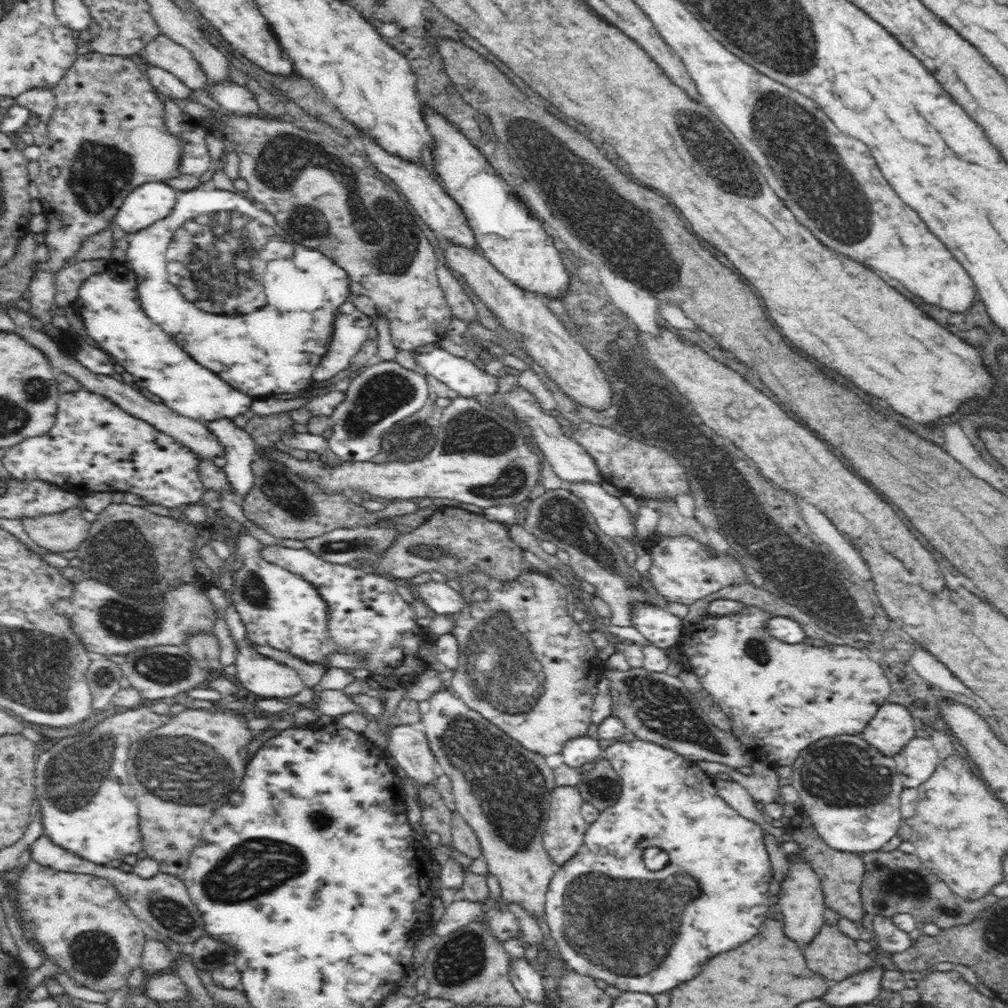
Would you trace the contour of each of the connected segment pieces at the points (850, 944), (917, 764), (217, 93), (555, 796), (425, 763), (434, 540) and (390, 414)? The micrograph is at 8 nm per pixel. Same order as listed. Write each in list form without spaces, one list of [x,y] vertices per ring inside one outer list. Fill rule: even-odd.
[[[822,926],[820,932],[816,934],[816,938],[804,948],[804,958],[806,958],[806,964],[810,970],[818,972],[820,976],[824,976],[836,984],[858,974],[858,972],[866,972],[866,970],[876,968],[876,962],[868,954],[862,954],[856,950],[856,940],[840,934],[836,930],[836,926]]]
[[[912,738],[896,756],[896,772],[904,788],[918,788],[936,772],[942,762],[930,738]]]
[[[230,82],[228,86],[212,88],[210,96],[226,112],[236,112],[236,114],[246,114],[246,116],[252,116],[252,118],[264,118],[266,120],[266,112],[260,108],[258,100],[254,100],[252,92],[246,90],[246,88],[240,88],[234,82]]]
[[[556,786],[556,790],[552,790],[542,844],[552,862],[558,866],[564,866],[574,854],[580,852],[584,834],[588,830],[588,824],[580,812],[582,804],[584,798],[576,786]]]
[[[404,724],[390,730],[388,738],[388,752],[394,756],[392,760],[400,764],[400,768],[420,786],[434,786],[438,782],[436,768],[436,754],[430,748],[428,736],[422,726]]]
[[[442,506],[416,530],[394,538],[390,550],[380,554],[374,570],[390,574],[398,580],[412,580],[418,572],[442,572],[458,580],[460,574],[456,572],[470,572],[476,566],[498,582],[524,578],[522,572],[530,570],[522,556],[522,550],[510,540],[508,526],[490,522],[482,518],[482,514]]]
[[[372,360],[368,366],[362,366],[358,376],[352,378],[348,390],[344,390],[344,400],[328,416],[332,422],[332,434],[328,438],[330,452],[344,462],[370,462],[382,452],[384,432],[418,414],[430,402],[430,390],[426,376],[418,370],[404,368],[394,360]]]

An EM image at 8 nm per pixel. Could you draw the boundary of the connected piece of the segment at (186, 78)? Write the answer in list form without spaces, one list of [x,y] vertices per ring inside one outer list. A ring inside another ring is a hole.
[[[158,36],[154,42],[150,42],[144,52],[140,54],[146,64],[162,68],[170,72],[172,76],[182,82],[182,86],[190,90],[202,90],[208,88],[208,78],[200,64],[194,60],[192,52],[182,48],[182,44],[174,44],[172,40]]]

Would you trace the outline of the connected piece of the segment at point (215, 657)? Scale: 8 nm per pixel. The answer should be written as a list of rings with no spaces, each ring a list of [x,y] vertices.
[[[194,634],[188,636],[184,646],[188,648],[188,652],[192,652],[192,658],[206,666],[206,670],[210,670],[212,674],[222,674],[224,668],[220,666],[220,638],[208,634]]]

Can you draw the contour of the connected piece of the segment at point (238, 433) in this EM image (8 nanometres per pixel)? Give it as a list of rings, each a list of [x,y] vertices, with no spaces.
[[[218,418],[204,424],[224,446],[226,466],[222,470],[230,478],[230,486],[234,486],[236,494],[246,498],[256,482],[256,476],[252,472],[252,464],[254,460],[258,460],[254,438],[246,432],[246,428],[238,428],[230,418]]]

